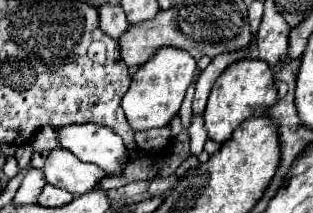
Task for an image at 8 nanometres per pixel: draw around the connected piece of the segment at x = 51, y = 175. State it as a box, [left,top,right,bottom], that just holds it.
[43,148,105,196]

